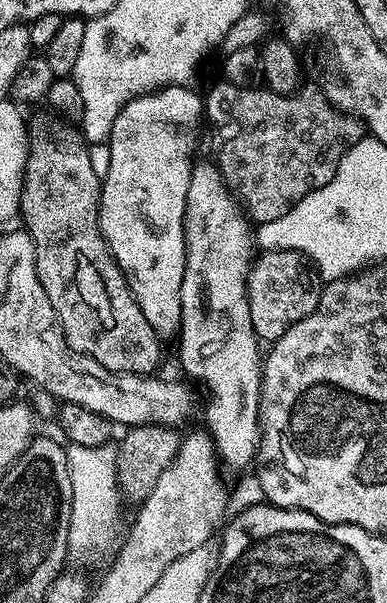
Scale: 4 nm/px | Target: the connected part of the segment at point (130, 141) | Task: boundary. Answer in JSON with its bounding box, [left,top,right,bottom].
[99,85,205,337]

